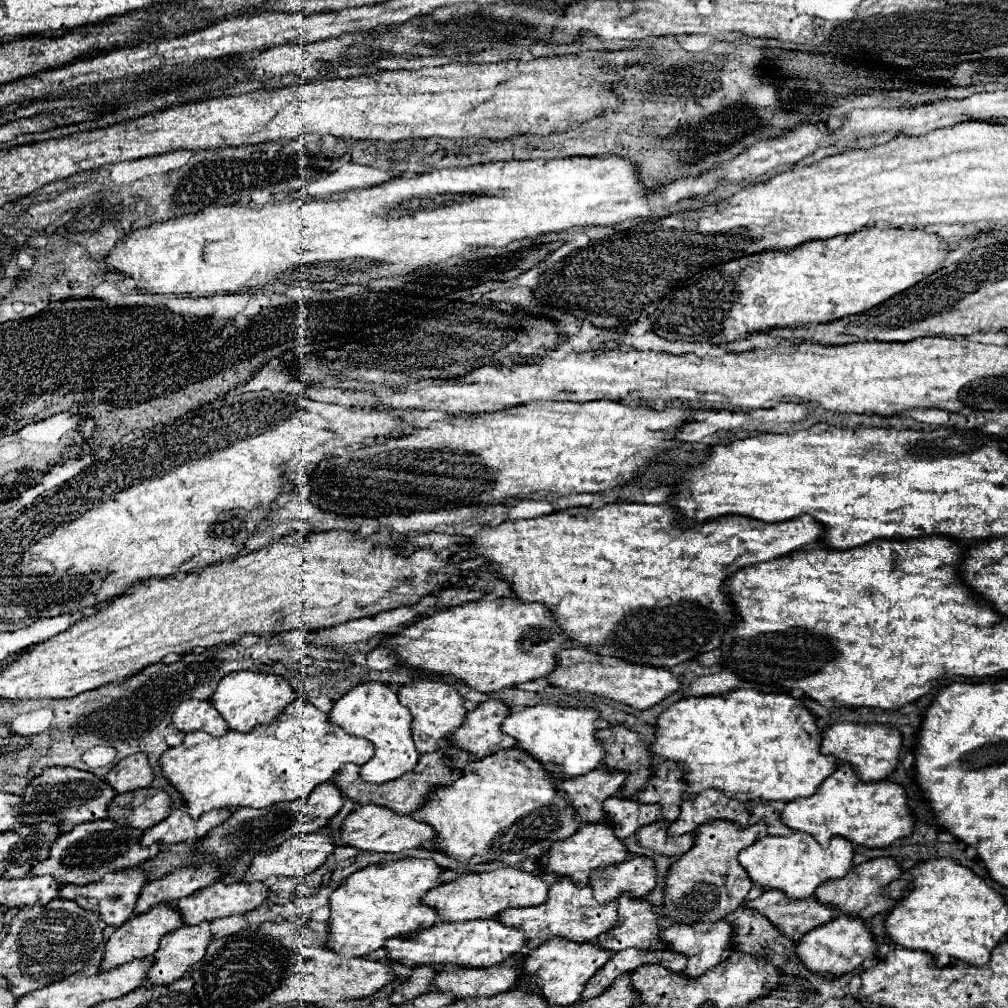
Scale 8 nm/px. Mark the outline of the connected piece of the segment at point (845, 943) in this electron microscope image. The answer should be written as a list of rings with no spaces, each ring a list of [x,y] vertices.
[[[841,913],[835,919],[831,919],[829,923],[821,925],[821,927],[809,931],[805,937],[801,937],[797,943],[795,955],[813,973],[841,977],[845,973],[855,971],[857,967],[861,967],[861,963],[865,959],[873,959],[873,949],[875,949],[873,935],[865,927],[865,923]]]

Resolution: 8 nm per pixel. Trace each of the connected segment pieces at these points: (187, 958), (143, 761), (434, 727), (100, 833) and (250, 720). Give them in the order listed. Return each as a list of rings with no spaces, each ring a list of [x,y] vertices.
[[[211,923],[183,925],[167,933],[153,955],[153,965],[147,971],[145,985],[169,985],[173,979],[185,977],[191,965],[203,959],[205,949],[213,939],[209,927]]]
[[[135,753],[121,759],[107,775],[105,781],[115,789],[115,793],[127,793],[141,787],[149,787],[153,781],[153,771],[149,767],[147,755]]]
[[[413,681],[411,685],[399,687],[397,691],[399,701],[411,711],[413,715],[413,723],[411,723],[411,733],[413,733],[413,741],[417,751],[423,753],[431,753],[435,749],[441,747],[441,741],[447,739],[447,733],[453,733],[465,717],[465,709],[463,709],[463,697],[457,693],[455,687],[441,683],[441,681]]]
[[[111,819],[81,823],[79,827],[73,827],[69,833],[63,833],[59,839],[55,839],[55,847],[51,847],[51,855],[43,863],[37,863],[31,875],[51,875],[61,885],[95,883],[103,879],[105,873],[137,867],[143,861],[153,859],[157,855],[159,845],[155,843],[151,847],[143,847],[139,843],[141,835],[143,831],[131,827],[119,827]]]
[[[237,671],[223,677],[217,685],[217,691],[213,695],[213,707],[221,713],[221,717],[227,721],[231,731],[249,733],[255,725],[271,723],[277,719],[283,709],[299,699],[299,693],[279,675],[263,675],[263,673],[251,673],[251,671]]]

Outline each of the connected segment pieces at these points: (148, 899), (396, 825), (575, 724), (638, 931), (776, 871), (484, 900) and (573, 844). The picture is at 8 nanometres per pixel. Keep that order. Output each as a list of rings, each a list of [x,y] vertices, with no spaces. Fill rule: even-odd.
[[[203,865],[197,869],[183,867],[179,871],[173,871],[165,875],[163,879],[151,881],[143,887],[139,895],[139,903],[135,903],[135,915],[147,913],[151,907],[159,903],[175,903],[183,897],[189,897],[197,889],[207,887],[209,883],[215,883],[217,879],[219,879],[219,873],[211,865],[207,867]]]
[[[377,805],[357,807],[345,817],[341,825],[343,845],[353,847],[357,851],[369,851],[369,853],[401,853],[405,849],[419,847],[423,841],[431,837],[435,837],[435,831],[427,827],[427,823],[419,823],[411,815],[399,815],[387,807],[377,807]]]
[[[535,705],[513,709],[501,723],[501,731],[517,741],[517,747],[539,763],[555,779],[569,779],[585,775],[603,763],[603,745],[595,739],[595,721],[599,713],[593,709],[571,709],[557,705]]]
[[[623,895],[617,899],[617,903],[619,903],[617,925],[611,931],[599,935],[595,945],[599,945],[601,949],[609,949],[613,953],[627,947],[635,947],[639,951],[667,947],[666,943],[661,943],[657,939],[659,913],[651,911],[651,905],[647,901]]]
[[[791,833],[787,837],[765,835],[739,853],[739,863],[747,871],[753,885],[763,889],[779,889],[789,899],[797,901],[811,897],[823,881],[845,877],[853,865],[853,845],[843,837],[835,837],[829,847],[823,849],[811,835],[805,833]]]
[[[503,867],[489,873],[479,873],[479,875],[475,873],[461,875],[459,879],[451,883],[443,883],[427,891],[427,895],[423,895],[423,903],[427,903],[429,907],[435,907],[443,923],[455,923],[455,921],[461,923],[461,921],[471,921],[481,917],[493,919],[499,911],[509,907],[539,905],[543,903],[543,899],[547,899],[547,891],[549,887],[541,877],[513,869],[513,867]]]
[[[589,823],[589,825],[581,825],[579,831],[575,831],[575,835],[567,837],[567,839],[563,839],[551,847],[551,851],[547,853],[547,861],[543,865],[543,871],[555,873],[557,877],[569,877],[573,883],[583,887],[589,881],[591,869],[619,863],[619,861],[629,859],[629,857],[631,855],[627,853],[623,841],[615,839],[613,827],[609,823]]]

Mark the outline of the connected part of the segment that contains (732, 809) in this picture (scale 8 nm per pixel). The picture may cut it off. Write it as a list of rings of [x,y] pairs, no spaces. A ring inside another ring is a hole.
[[[703,791],[695,797],[691,797],[689,801],[685,801],[687,807],[693,807],[693,821],[697,825],[715,821],[715,819],[723,819],[723,821],[731,821],[739,827],[747,827],[749,825],[749,811],[745,809],[745,803],[727,797],[721,791]]]

